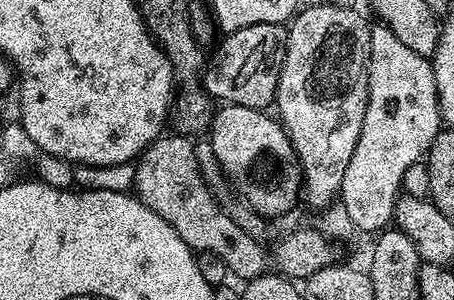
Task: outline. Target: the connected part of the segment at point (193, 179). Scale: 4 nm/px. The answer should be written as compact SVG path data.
M163 134L158 137L157 140L152 141L151 144L148 145L145 152L142 153L140 159L133 165L134 167L134 184L133 191L136 193L139 200L142 201L144 206L148 206L153 210L156 214L160 214L160 218L164 218L164 222L168 222L172 226L172 230L176 230L176 234L180 234L180 238L182 241L190 247L195 253L199 252L207 252L208 254L214 254L216 258L220 258L222 262L224 262L224 266L227 268L230 274L235 276L238 275L242 282L249 282L251 280L255 280L258 276L267 275L268 272L268 252L262 249L262 244L257 240L254 236L249 236L248 233L245 232L244 229L241 228L240 225L237 224L236 221L233 220L232 217L229 216L228 213L225 212L224 209L221 208L220 205L214 201L214 196L210 193L210 188L206 185L206 180L202 177L202 172L198 169L198 156L194 153L194 143L195 141L191 139L189 136L180 136L177 134Z

